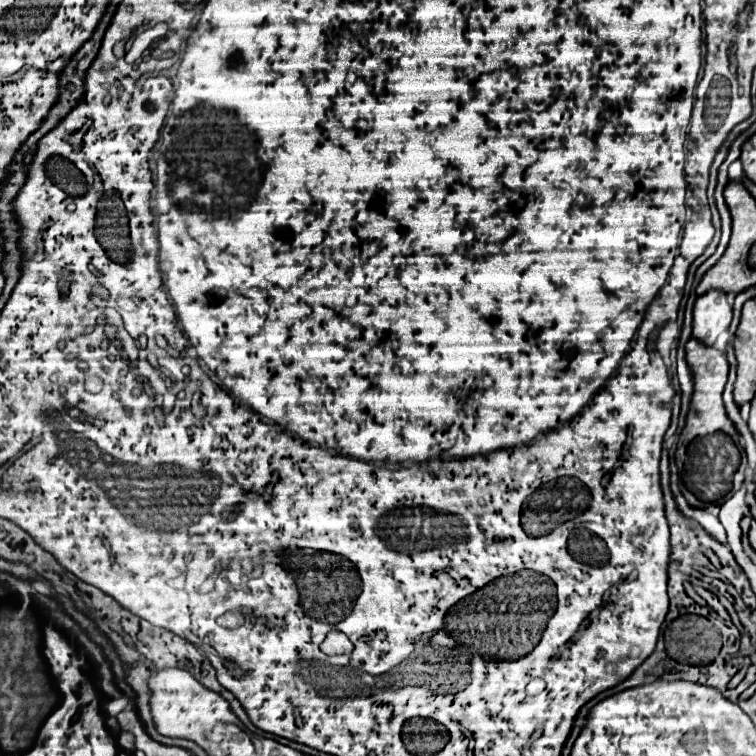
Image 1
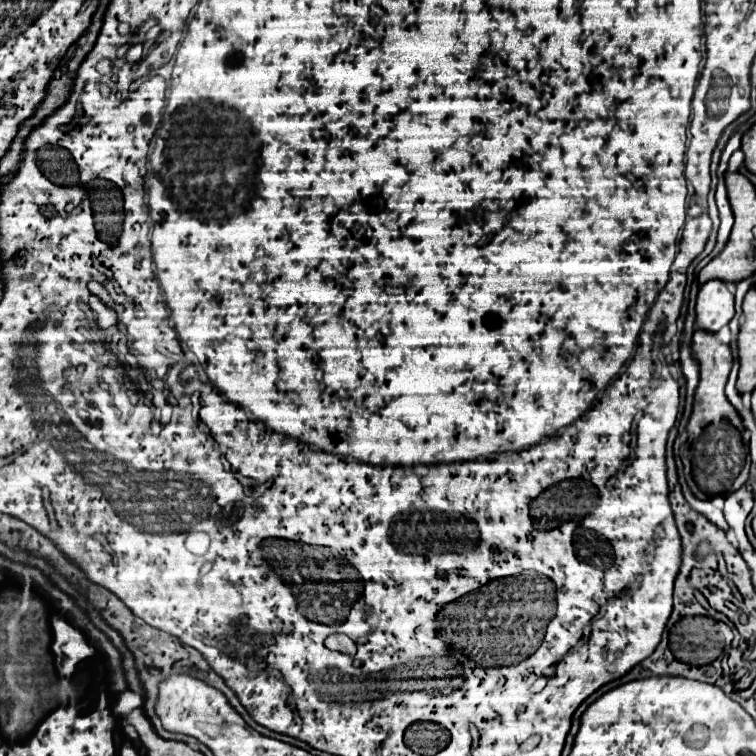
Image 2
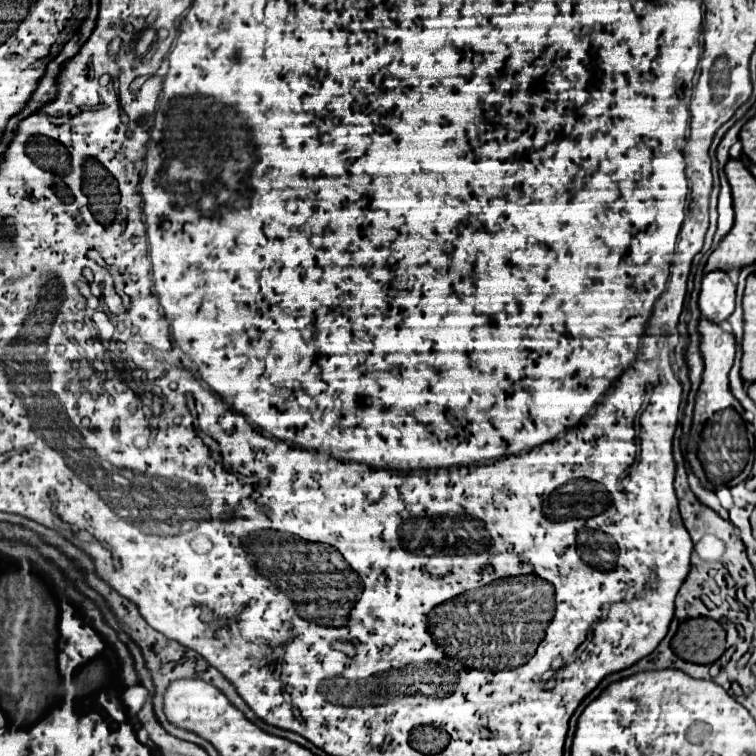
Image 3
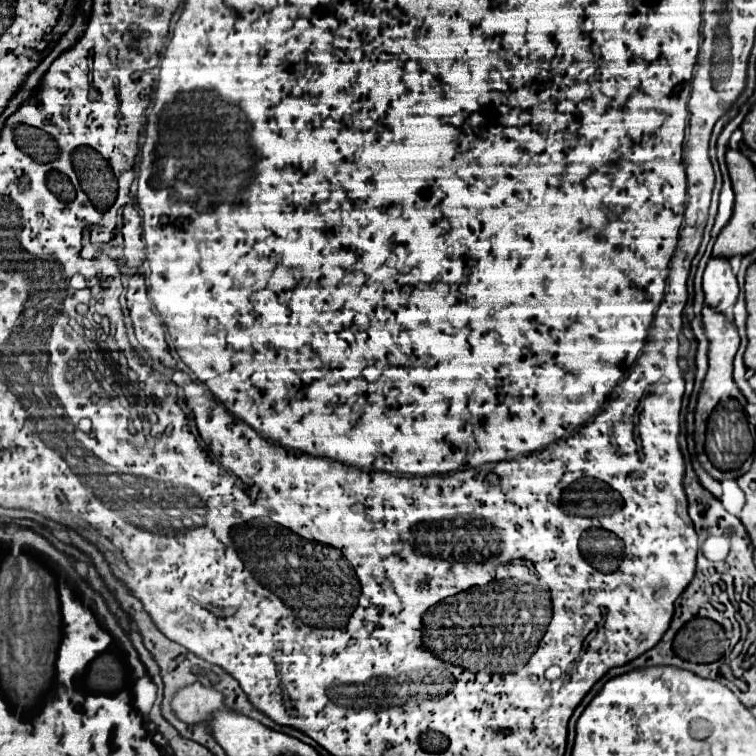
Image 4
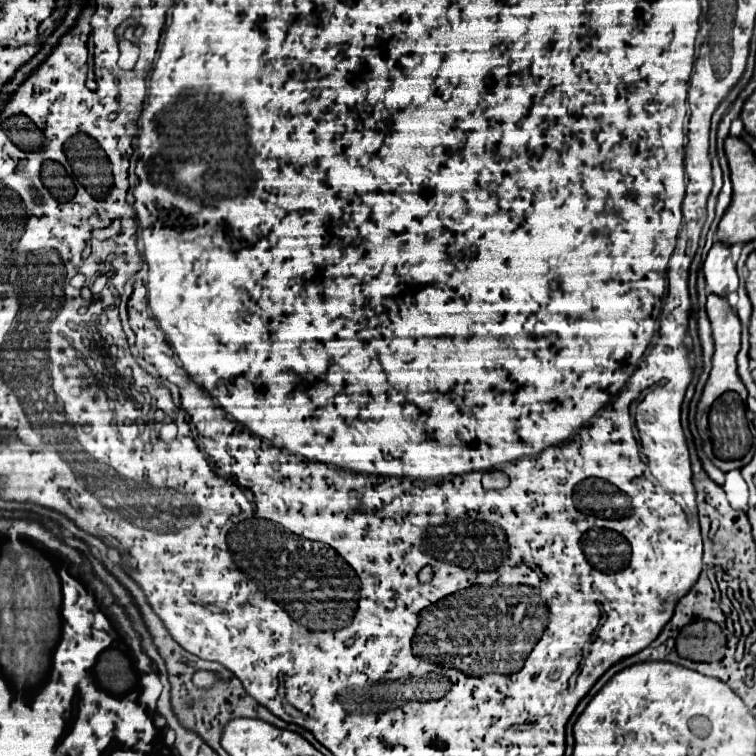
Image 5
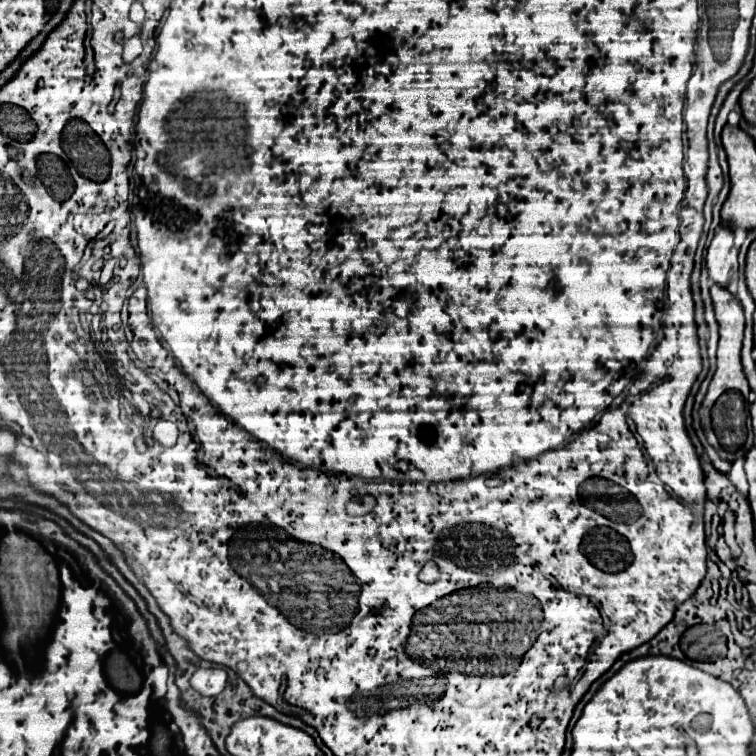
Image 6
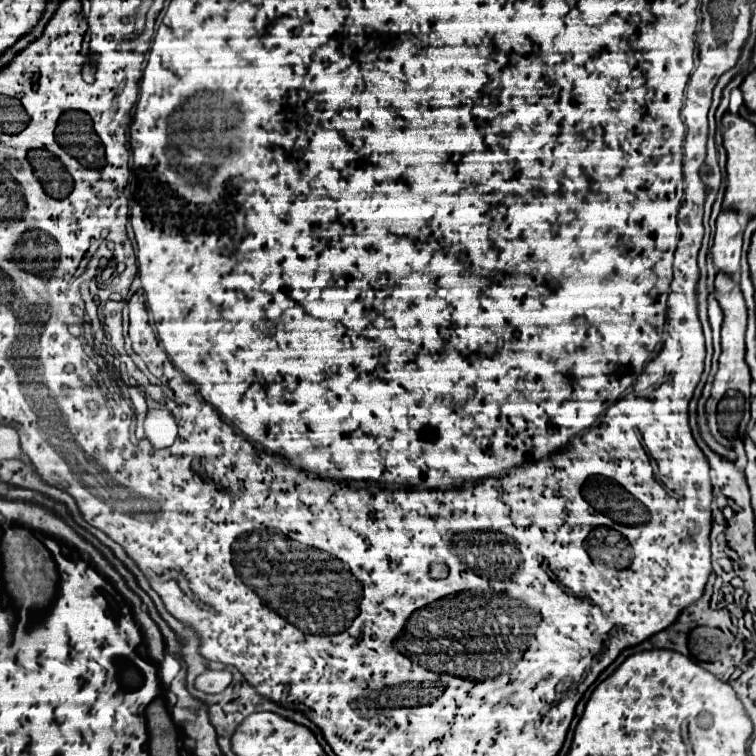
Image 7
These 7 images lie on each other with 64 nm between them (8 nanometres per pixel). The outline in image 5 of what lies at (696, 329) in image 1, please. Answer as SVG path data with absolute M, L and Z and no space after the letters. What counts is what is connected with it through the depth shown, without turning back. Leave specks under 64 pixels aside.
M714 242L702 270L706 278L706 288L710 294L728 298L732 292L738 290L736 266L730 260L730 248L726 244Z

